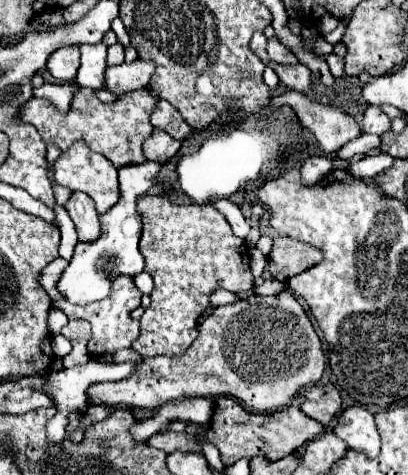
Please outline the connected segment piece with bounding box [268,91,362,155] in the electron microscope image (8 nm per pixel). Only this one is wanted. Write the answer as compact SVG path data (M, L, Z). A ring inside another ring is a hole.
M286 91L274 97L274 101L271 99L268 107L278 108L282 105L290 105L296 111L302 125L316 135L326 155L336 153L344 143L362 135L362 127L356 123L356 119L336 105L324 105L308 95Z

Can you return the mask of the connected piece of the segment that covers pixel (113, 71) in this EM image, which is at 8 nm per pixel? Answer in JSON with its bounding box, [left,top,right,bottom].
[104,59,156,99]

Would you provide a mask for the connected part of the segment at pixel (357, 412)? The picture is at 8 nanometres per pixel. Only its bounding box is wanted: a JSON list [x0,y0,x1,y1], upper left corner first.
[334,405,380,457]

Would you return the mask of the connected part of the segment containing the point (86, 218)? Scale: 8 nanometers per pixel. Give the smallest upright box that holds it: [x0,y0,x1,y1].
[64,193,100,241]

